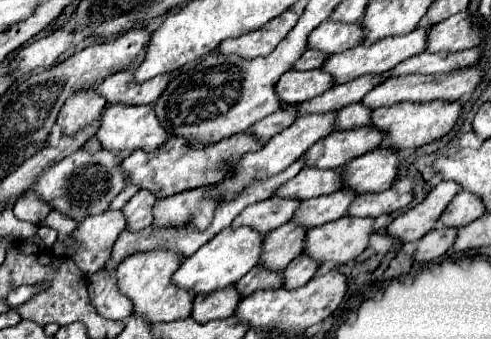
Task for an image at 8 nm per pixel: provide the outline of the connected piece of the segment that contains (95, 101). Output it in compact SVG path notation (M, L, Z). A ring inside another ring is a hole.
M90 88L90 92L82 90L78 96L70 96L70 100L66 100L56 122L62 126L64 134L76 134L84 124L96 120L98 114L102 114L104 106L106 100L102 100L94 88Z

